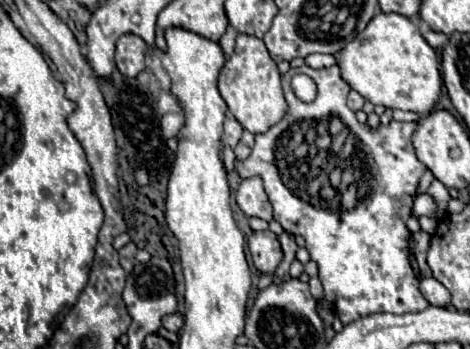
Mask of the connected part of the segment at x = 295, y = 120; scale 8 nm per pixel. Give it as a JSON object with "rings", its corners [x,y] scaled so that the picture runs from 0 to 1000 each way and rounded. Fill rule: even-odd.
{"rings":[[[649,183],[649,189],[640,189],[640,195],[619,195],[611,212],[598,218],[598,229],[602,229],[606,287],[611,287],[611,298],[615,298],[611,327],[606,327],[585,361],[577,361],[564,384],[547,384],[547,390],[543,390],[543,424],[538,424],[534,447],[530,447],[526,458],[500,464],[500,487],[509,493],[513,510],[551,504],[551,510],[560,516],[564,550],[568,550],[568,562],[572,562],[572,579],[577,579],[577,590],[581,590],[581,619],[585,619],[585,630],[606,653],[606,665],[640,670],[640,676],[649,682],[653,716],[657,716],[662,739],[666,739],[666,745],[674,751],[674,762],[679,762],[679,802],[683,802],[683,814],[687,814],[687,854],[713,877],[713,894],[717,894],[717,905],[726,911],[730,928],[743,928],[743,923],[751,923],[751,917],[760,917],[760,911],[772,911],[772,905],[785,905],[785,900],[798,900],[798,894],[891,894],[891,888],[904,888],[913,871],[904,865],[904,854],[896,848],[896,837],[891,837],[891,825],[887,825],[887,802],[891,802],[891,797],[883,791],[883,779],[879,779],[879,768],[874,768],[874,751],[870,751],[870,659],[862,653],[862,630],[874,619],[874,590],[879,590],[887,521],[891,521],[896,499],[909,487],[909,481],[887,458],[883,424],[879,424],[879,413],[874,413],[874,384],[879,384],[879,372],[883,372],[883,350],[866,355],[866,350],[840,350],[840,344],[836,344],[828,361],[806,361],[802,378],[785,372],[785,361],[764,355],[760,338],[755,338],[755,321],[743,315],[738,298],[734,298],[738,269],[743,269],[743,246],[730,235],[730,223],[726,223],[717,189],[670,201],[670,195],[657,195],[657,189]],[[632,206],[645,206],[645,212],[662,218],[662,223],[670,229],[670,241],[674,241],[674,281],[670,281],[666,292],[640,292],[640,287],[623,269],[623,258],[619,258],[619,246],[615,246],[615,223],[619,223],[623,212],[632,212]],[[704,332],[717,332],[717,338],[743,367],[747,390],[755,390],[755,407],[747,407],[747,441],[734,441],[738,458],[730,458],[730,453],[721,453],[721,447],[709,447],[709,441],[691,441],[696,453],[674,453],[674,447],[679,447],[679,430],[674,430],[674,418],[670,418],[670,401],[674,401],[679,384],[687,384],[687,378],[679,372],[679,355],[683,355],[683,350],[700,350]],[[738,499],[751,504],[751,521],[747,521],[747,527],[738,521],[738,516],[743,516]]]}

